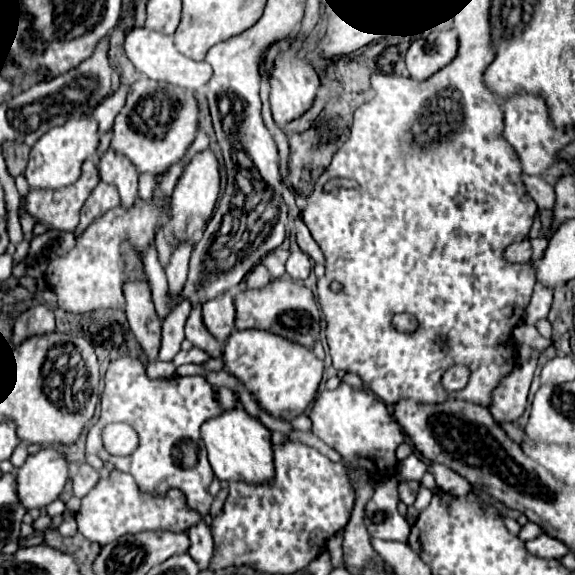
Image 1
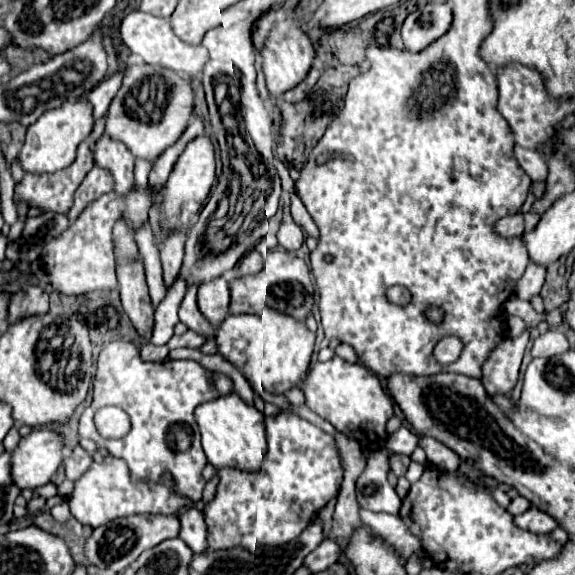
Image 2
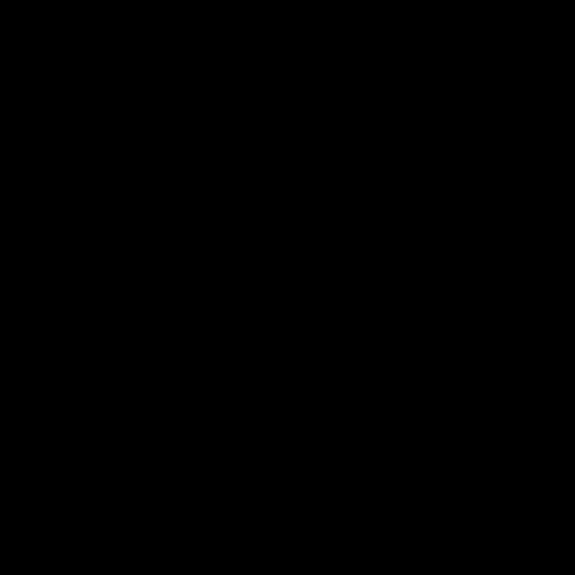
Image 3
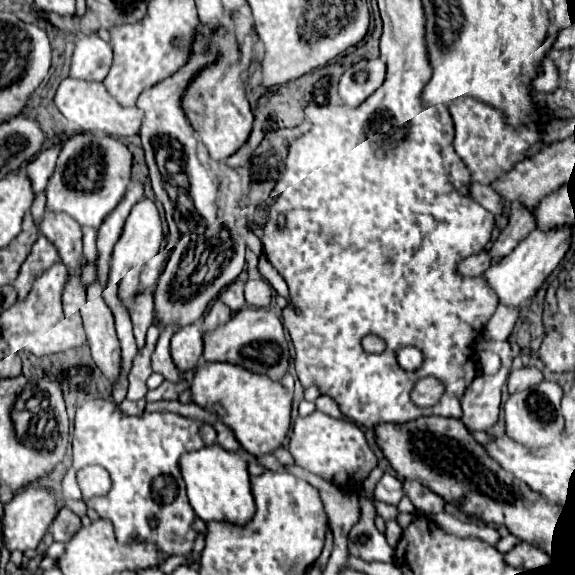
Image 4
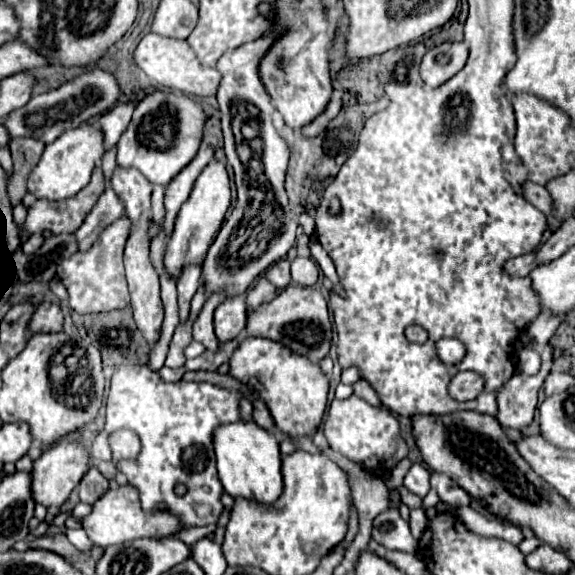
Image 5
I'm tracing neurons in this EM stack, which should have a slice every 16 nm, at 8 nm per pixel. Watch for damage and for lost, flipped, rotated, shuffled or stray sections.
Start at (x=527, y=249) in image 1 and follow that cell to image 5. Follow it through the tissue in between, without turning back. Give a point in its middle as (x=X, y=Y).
(x=521, y=267)

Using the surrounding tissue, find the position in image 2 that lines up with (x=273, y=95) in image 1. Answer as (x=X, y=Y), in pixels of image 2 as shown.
(x=268, y=66)

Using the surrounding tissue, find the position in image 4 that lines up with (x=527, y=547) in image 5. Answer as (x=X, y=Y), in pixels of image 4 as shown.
(x=504, y=546)

